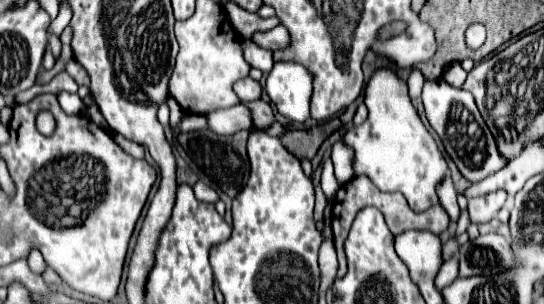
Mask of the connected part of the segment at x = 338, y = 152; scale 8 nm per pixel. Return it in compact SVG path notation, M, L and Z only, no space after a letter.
M339 140L332 147L331 160L336 172L336 178L340 184L346 184L354 177L352 168L353 150L348 148L342 140Z

